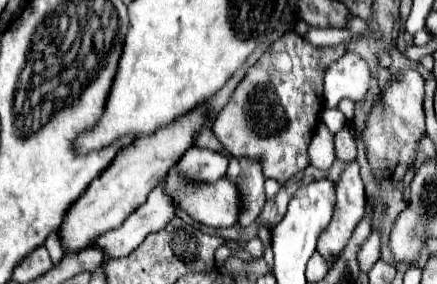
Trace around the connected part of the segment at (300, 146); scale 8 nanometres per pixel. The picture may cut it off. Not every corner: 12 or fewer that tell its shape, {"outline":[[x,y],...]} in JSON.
{"outline":[[286,32],[212,132],[284,184],[308,166],[324,74],[346,48]]}

